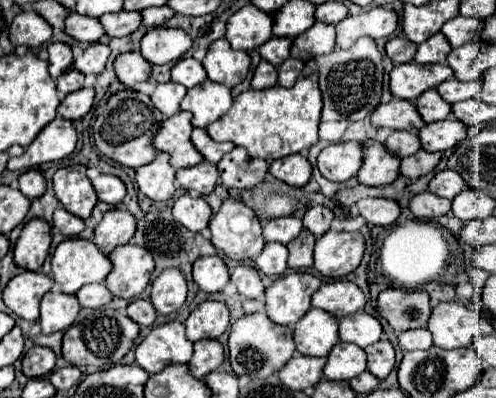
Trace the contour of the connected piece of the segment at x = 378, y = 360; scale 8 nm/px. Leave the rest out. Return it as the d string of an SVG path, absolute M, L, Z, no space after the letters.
M382 339L364 349L368 355L368 371L378 379L386 379L394 369L394 347L388 339Z

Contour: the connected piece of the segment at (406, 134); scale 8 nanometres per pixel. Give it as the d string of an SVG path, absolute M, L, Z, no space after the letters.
M392 131L392 135L386 139L386 147L396 153L398 157L408 157L414 155L416 151L420 151L420 139L418 135L410 133L410 131Z

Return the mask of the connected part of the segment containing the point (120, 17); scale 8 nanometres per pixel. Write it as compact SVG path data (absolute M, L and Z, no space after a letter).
M126 11L106 13L98 21L102 23L106 35L110 35L110 37L126 37L142 25L142 17L136 11L132 11L132 13L126 13Z

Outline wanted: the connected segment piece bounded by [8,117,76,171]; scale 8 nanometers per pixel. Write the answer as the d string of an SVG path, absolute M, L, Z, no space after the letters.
M56 117L40 135L28 145L28 149L20 157L12 157L8 161L10 171L24 171L32 169L40 163L60 161L68 157L76 147L76 129L70 121Z

